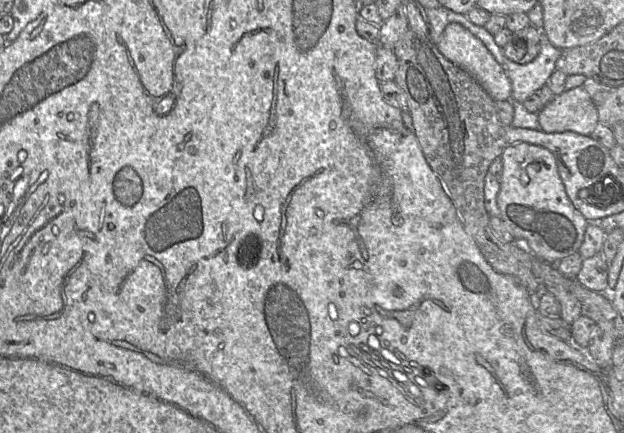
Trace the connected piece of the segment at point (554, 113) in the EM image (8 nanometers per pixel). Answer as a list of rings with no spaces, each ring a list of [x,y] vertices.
[[[583,86],[565,90],[561,94],[556,95],[550,104],[537,113],[540,129],[546,133],[571,131],[580,135],[590,136],[599,123],[597,109]]]

